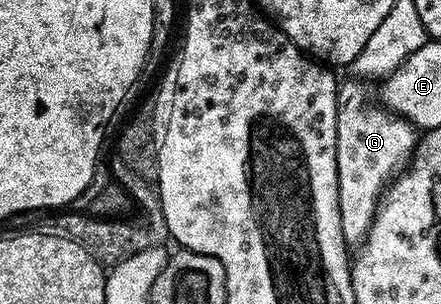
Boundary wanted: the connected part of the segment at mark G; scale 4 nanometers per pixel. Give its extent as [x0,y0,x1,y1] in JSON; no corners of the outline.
[336,81,417,243]

